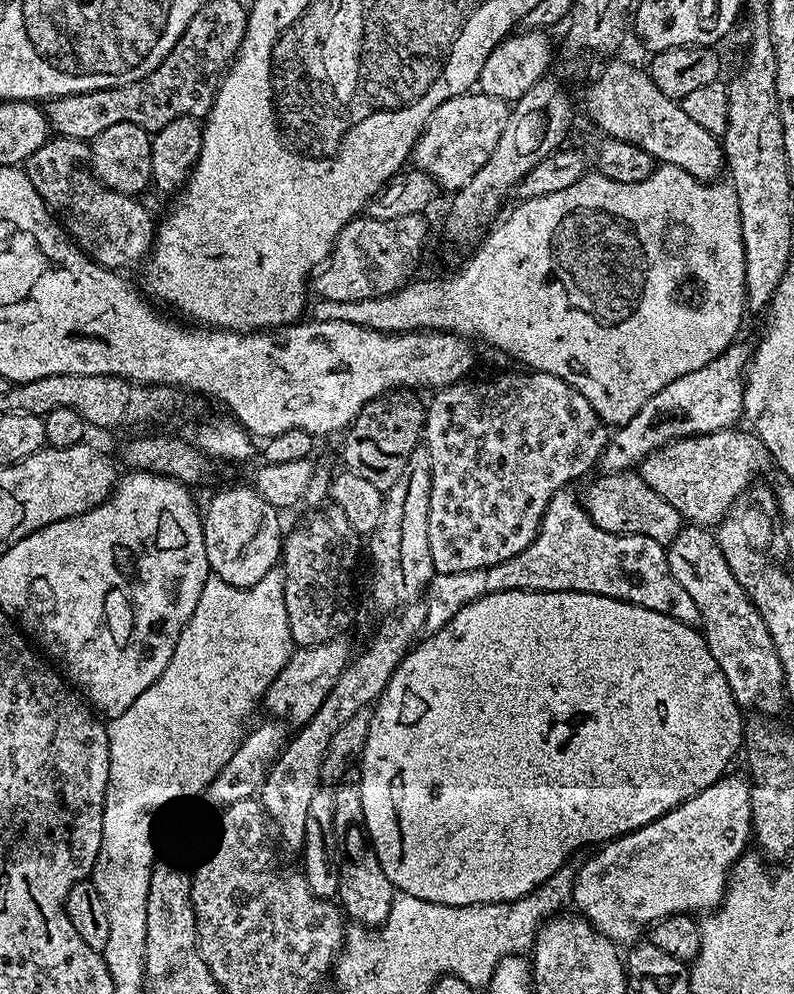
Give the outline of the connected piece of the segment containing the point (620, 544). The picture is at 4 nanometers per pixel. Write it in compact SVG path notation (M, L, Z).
M572 490L556 492L550 498L550 506L546 506L546 514L542 518L540 528L536 532L534 542L522 550L522 554L514 554L514 558L506 558L506 562L498 562L488 568L478 570L462 570L458 574L435 573L428 583L424 601L423 631L431 634L442 630L454 614L462 606L482 598L487 592L505 592L506 590L522 590L523 592L589 592L599 596L609 596L615 600L625 600L627 604L637 604L646 610L658 610L658 614L666 614L683 624L699 625L700 611L694 606L694 598L682 590L678 578L670 574L668 554L665 545L654 542L654 538L645 536L619 536L613 532L602 530L588 517L583 503L572 493Z

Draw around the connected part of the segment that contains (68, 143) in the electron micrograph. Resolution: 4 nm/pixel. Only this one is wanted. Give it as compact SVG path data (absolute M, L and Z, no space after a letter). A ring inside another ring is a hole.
M56 136L34 150L22 165L24 173L34 182L34 190L62 225L63 231L86 256L96 264L113 270L125 270L145 259L154 243L154 219L137 197L110 190L90 167L90 148L83 140Z

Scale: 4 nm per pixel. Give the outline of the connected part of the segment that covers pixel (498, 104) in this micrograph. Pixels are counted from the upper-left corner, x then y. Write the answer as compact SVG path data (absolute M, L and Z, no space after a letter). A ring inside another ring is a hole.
M469 90L462 96L442 102L420 132L412 149L411 163L436 179L441 189L455 190L466 186L466 182L486 166L486 158L494 154L494 146L498 146L509 111L509 101L487 96L479 90Z

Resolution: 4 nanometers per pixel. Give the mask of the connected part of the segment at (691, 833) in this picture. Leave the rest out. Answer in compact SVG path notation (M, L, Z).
M725 774L721 776L719 780L715 780L713 784L706 786L706 790L702 790L684 804L679 804L677 808L671 808L670 811L664 813L663 816L659 816L654 822L650 822L633 832L627 832L624 836L620 836L616 840L609 840L607 844L597 847L593 851L596 853L584 865L579 865L576 871L576 880L572 883L571 899L574 908L576 904L575 911L583 916L585 920L589 920L609 940L620 946L631 946L637 943L657 920L681 914L701 914L700 912L708 914L719 908L724 899L724 889L728 886L732 865L745 855L744 847L750 844L750 837L752 836L752 789L749 781L743 775L741 775L742 777L732 775Z

